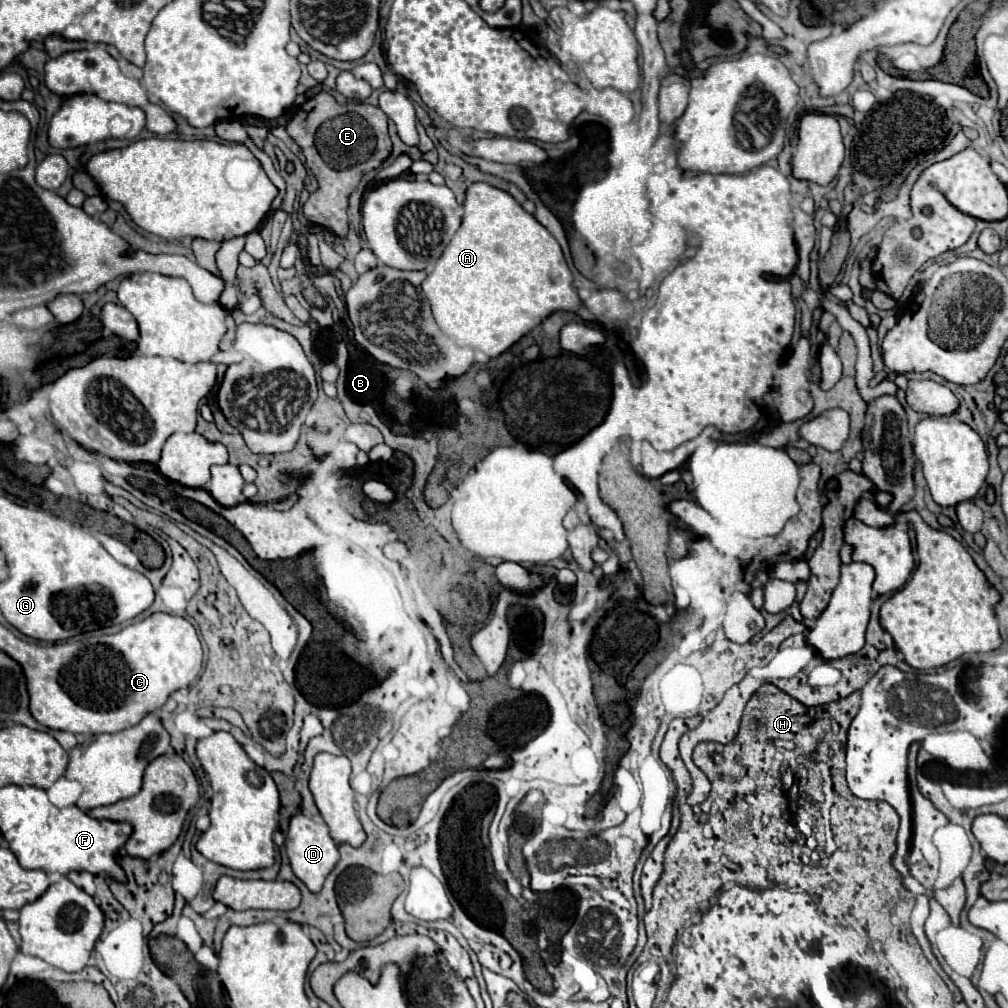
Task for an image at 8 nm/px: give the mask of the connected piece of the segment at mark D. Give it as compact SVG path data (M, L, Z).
M300 813L292 815L292 819L290 819L290 829L288 829L288 835L286 835L286 855L290 859L294 875L308 887L310 893L318 893L322 889L326 875L334 869L334 865L340 859L338 845L328 835L328 825L316 823L314 819L304 817Z

